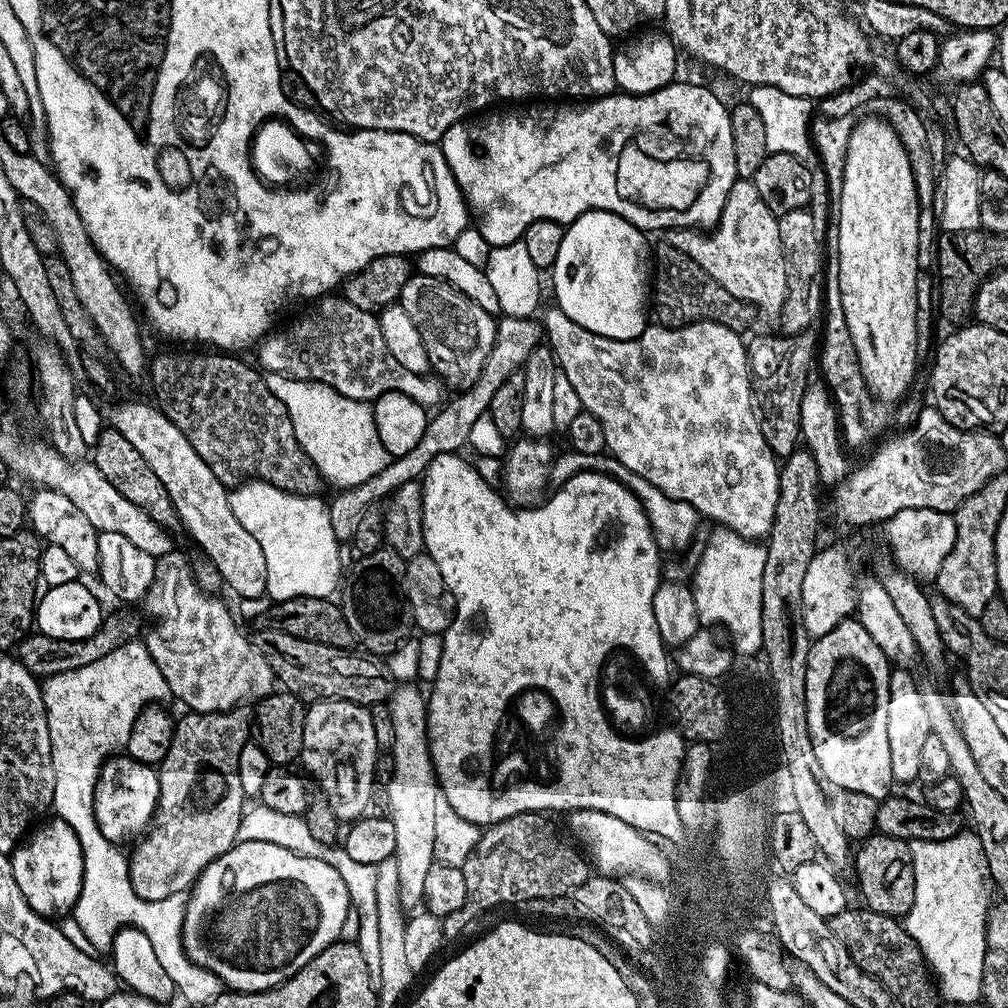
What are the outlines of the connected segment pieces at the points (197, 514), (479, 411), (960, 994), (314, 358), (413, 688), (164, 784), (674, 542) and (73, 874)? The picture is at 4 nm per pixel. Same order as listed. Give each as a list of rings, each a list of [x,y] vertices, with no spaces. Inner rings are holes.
[[[152,402],[149,404],[116,404],[109,412],[107,409],[106,420],[111,427],[118,430],[118,434],[122,434],[122,438],[126,438],[126,442],[130,442],[130,446],[134,446],[134,450],[138,450],[138,454],[142,454],[142,458],[146,458],[150,470],[158,474],[162,486],[166,486],[166,494],[170,494],[174,502],[183,531],[188,531],[196,539],[197,546],[208,555],[205,556],[207,563],[214,565],[220,573],[221,581],[225,585],[229,584],[237,592],[240,600],[259,601],[260,595],[264,596],[268,591],[267,572],[269,568],[266,566],[266,558],[262,558],[262,546],[258,546],[258,538],[254,538],[254,534],[247,532],[242,522],[238,522],[238,518],[234,518],[234,510],[230,510],[226,486],[213,474],[210,466],[206,466],[202,458],[198,458],[198,450],[190,446],[186,434],[182,434],[182,430],[178,430],[178,426],[174,426],[174,422],[170,422],[170,418],[166,418],[166,414]]]
[[[504,316],[497,323],[496,341],[490,350],[490,358],[486,358],[486,366],[482,368],[482,374],[478,374],[474,386],[457,391],[453,395],[456,397],[448,405],[445,403],[439,409],[441,412],[437,416],[435,413],[429,419],[426,434],[422,434],[418,446],[414,446],[414,450],[409,450],[405,456],[395,457],[381,473],[375,474],[374,477],[360,485],[337,491],[337,496],[333,500],[327,501],[334,538],[341,542],[351,542],[358,530],[358,525],[362,523],[362,514],[366,514],[366,510],[370,510],[377,502],[391,496],[398,486],[411,480],[420,480],[430,466],[430,462],[434,462],[434,458],[438,458],[438,454],[459,453],[460,447],[464,448],[468,444],[471,426],[482,415],[488,414],[490,398],[494,398],[494,390],[498,390],[498,386],[502,386],[502,382],[506,382],[506,378],[510,378],[510,374],[521,371],[526,358],[530,358],[530,354],[535,348],[541,347],[541,344],[542,328],[535,319]]]
[[[965,830],[945,841],[911,841],[914,866],[914,906],[903,917],[904,929],[920,948],[925,961],[938,985],[938,992],[952,1004],[972,1004],[981,999],[982,974],[986,958],[986,930],[988,913],[988,863],[982,850],[982,842],[975,831]]]
[[[340,294],[321,296],[309,308],[312,309],[302,318],[259,341],[257,365],[265,373],[324,383],[346,398],[367,402],[387,392],[401,392],[425,406],[441,403],[440,395],[446,388],[440,377],[435,374],[419,376],[406,370],[406,366],[386,350],[379,319],[373,313],[358,310],[358,306],[346,302]]]
[[[404,682],[390,699],[393,716],[395,774],[386,786],[388,817],[394,822],[397,839],[394,857],[398,866],[399,901],[406,912],[415,911],[422,903],[423,883],[427,871],[435,863],[435,815],[440,811],[440,791],[432,769],[432,756],[428,748],[428,701],[420,696],[417,685]]]
[[[241,706],[228,712],[189,711],[184,714],[188,716],[175,721],[170,750],[166,750],[158,765],[160,785],[156,813],[152,815],[152,823],[139,837],[140,845],[128,856],[130,886],[134,886],[134,894],[138,894],[138,898],[165,900],[187,893],[210,862],[237,844],[246,803],[238,766],[238,758],[250,742],[250,712],[246,709]]]
[[[571,450],[564,452],[562,455],[559,453],[553,459],[551,474],[549,476],[549,483],[553,487],[560,487],[571,477],[582,472],[602,472],[613,476],[627,485],[629,490],[638,498],[641,506],[644,508],[646,518],[652,527],[654,542],[659,546],[661,553],[680,554],[692,547],[694,541],[697,539],[696,531],[700,528],[702,517],[699,512],[694,510],[694,506],[690,506],[690,502],[682,502],[678,498],[670,498],[666,494],[662,494],[662,490],[658,490],[658,486],[653,486],[650,482],[647,482],[646,478],[637,476],[628,470],[626,466],[622,466],[610,454],[604,452],[598,455],[578,454]]]
[[[51,819],[36,833],[33,831],[10,854],[14,882],[18,882],[22,898],[26,898],[30,910],[45,918],[56,918],[59,912],[71,913],[75,909],[84,873],[81,847],[74,830],[70,830],[68,823],[62,819]]]

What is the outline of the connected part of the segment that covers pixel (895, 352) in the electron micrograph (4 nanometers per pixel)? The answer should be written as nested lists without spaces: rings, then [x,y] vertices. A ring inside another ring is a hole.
[[[868,116],[865,120],[857,119],[852,126],[850,142],[846,146],[846,162],[842,174],[842,190],[838,193],[840,200],[840,217],[836,220],[836,284],[840,287],[838,299],[844,311],[845,324],[849,330],[849,338],[853,340],[854,348],[857,350],[857,358],[860,364],[862,376],[870,394],[875,400],[895,405],[908,392],[912,379],[916,376],[916,279],[922,273],[918,266],[918,234],[922,231],[920,224],[920,208],[922,209],[921,193],[916,191],[914,174],[910,166],[910,158],[902,146],[887,119],[876,116]]]

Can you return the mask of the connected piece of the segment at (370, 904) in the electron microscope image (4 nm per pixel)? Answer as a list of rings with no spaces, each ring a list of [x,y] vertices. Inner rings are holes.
[[[299,816],[279,817],[278,824],[280,824],[280,836],[278,836],[278,840],[285,848],[288,848],[302,858],[318,858],[322,862],[334,866],[334,870],[338,870],[338,874],[342,874],[342,882],[346,882],[346,890],[348,891],[348,899],[351,907],[358,910],[360,932],[356,943],[360,951],[362,951],[362,958],[365,959],[370,988],[378,993],[382,988],[382,973],[378,935],[376,887],[378,870],[376,869],[376,865],[357,862],[354,858],[350,858],[350,854],[346,854],[343,846],[323,844],[316,841],[310,834],[308,827],[306,827],[306,822]]]

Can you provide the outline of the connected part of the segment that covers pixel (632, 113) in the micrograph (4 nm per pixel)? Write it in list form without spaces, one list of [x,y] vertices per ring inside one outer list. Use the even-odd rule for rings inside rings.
[[[673,82],[664,88],[654,90],[645,96],[632,96],[628,92],[617,91],[615,94],[592,98],[583,108],[583,103],[576,102],[573,108],[555,108],[555,103],[536,104],[533,108],[512,106],[509,112],[489,111],[481,115],[481,120],[473,119],[471,122],[461,122],[450,126],[446,134],[439,140],[440,149],[444,151],[446,162],[458,182],[460,191],[470,209],[474,227],[482,234],[492,248],[504,248],[510,243],[519,241],[523,237],[526,226],[539,220],[553,220],[565,226],[572,223],[587,212],[613,212],[624,220],[629,220],[635,228],[645,233],[663,233],[669,228],[695,228],[697,230],[711,229],[720,221],[722,210],[728,201],[730,186],[738,179],[734,166],[734,138],[730,130],[729,109],[708,88],[700,84],[680,84]]]

